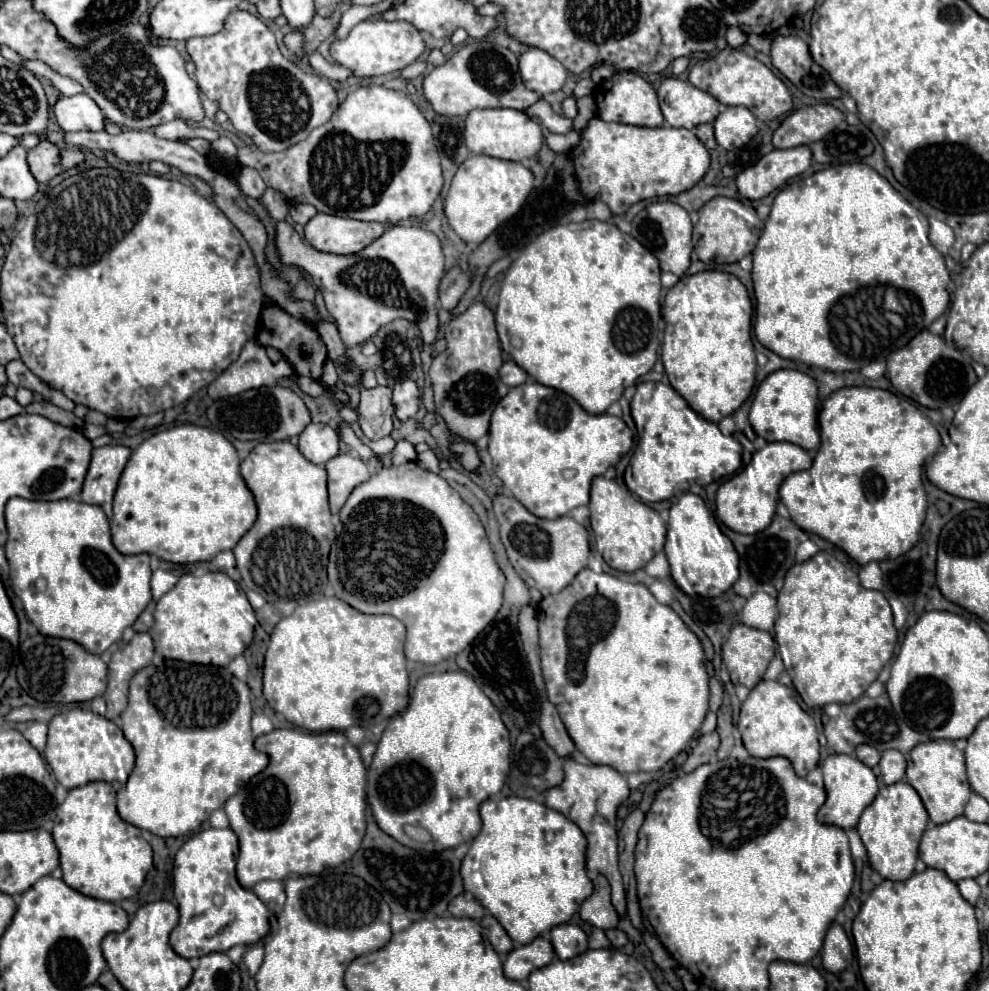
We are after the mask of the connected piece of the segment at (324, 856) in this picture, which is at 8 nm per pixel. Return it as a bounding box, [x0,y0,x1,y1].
[224,713,378,889]

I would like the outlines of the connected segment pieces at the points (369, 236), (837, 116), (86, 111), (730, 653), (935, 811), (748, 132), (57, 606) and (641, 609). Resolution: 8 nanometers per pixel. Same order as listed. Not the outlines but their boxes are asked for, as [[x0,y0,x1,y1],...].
[[304,213,384,255],[774,103,844,149],[52,93,104,131],[722,623,776,689],[906,741,970,823],[714,107,756,151],[4,497,152,655],[536,569,708,773]]

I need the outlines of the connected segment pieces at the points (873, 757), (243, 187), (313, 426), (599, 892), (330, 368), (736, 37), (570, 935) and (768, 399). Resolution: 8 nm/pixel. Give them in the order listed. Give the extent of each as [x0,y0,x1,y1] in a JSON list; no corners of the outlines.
[[856,745,880,767],[236,167,266,199],[298,423,340,465],[580,875,618,929],[320,361,338,391],[726,27,746,47],[550,923,588,959],[750,369,820,449]]

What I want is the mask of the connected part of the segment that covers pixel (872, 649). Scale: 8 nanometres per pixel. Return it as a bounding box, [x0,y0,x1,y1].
[774,551,898,708]

